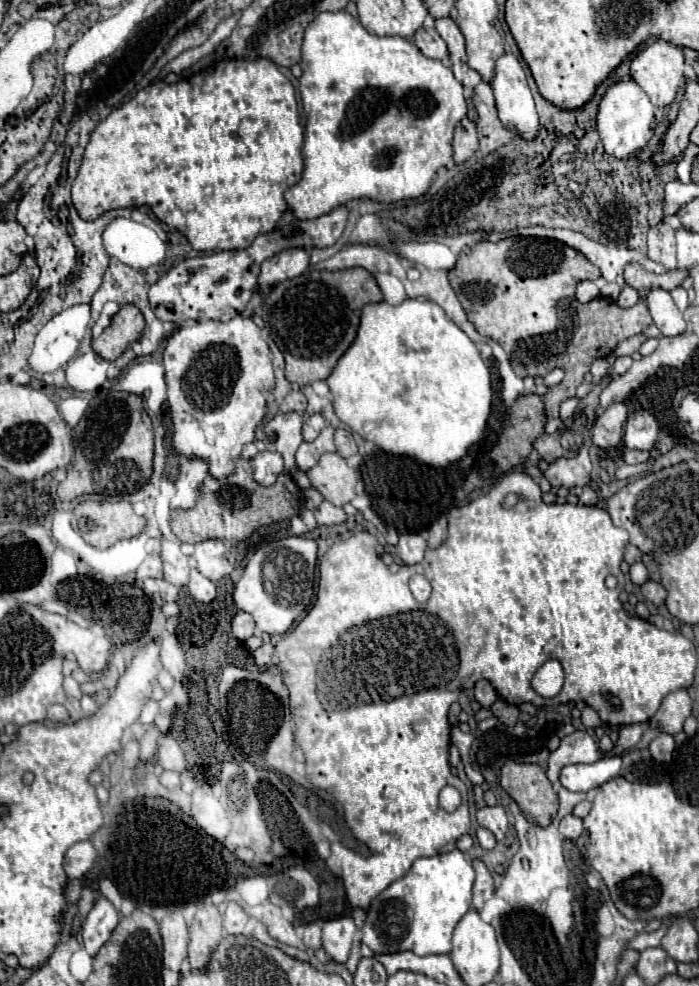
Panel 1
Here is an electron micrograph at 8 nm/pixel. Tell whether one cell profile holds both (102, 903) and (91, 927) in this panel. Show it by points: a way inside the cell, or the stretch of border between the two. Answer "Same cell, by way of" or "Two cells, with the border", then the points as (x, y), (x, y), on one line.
Same cell, by way of (95, 915)

